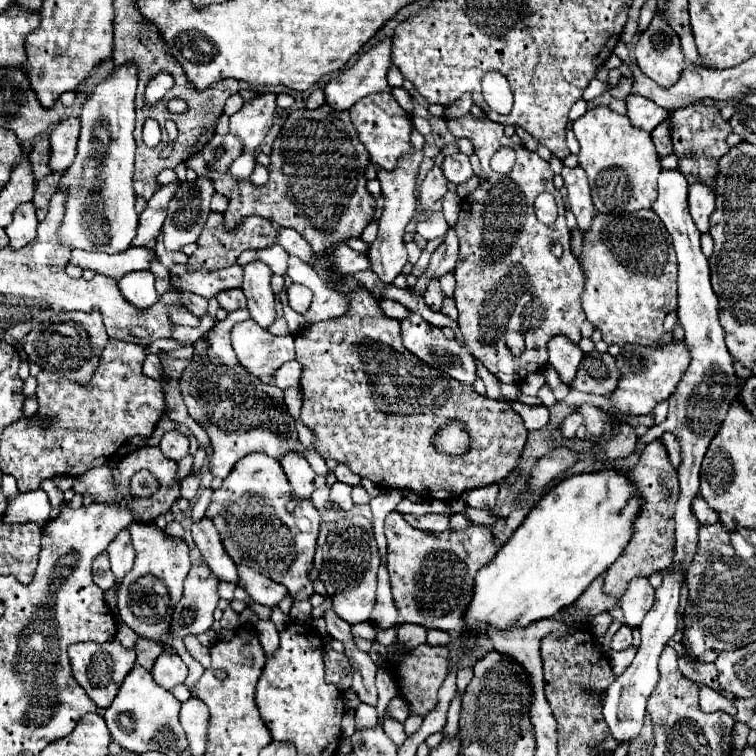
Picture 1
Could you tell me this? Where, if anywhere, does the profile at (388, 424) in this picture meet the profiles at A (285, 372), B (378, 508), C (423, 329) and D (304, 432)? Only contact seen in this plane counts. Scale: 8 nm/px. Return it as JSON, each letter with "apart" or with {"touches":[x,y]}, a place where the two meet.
{"A":{"touches":[302,370]},"B":{"touches":[395,487]},"C":{"touches":[427,363]},"D":{"touches":[309,429]}}

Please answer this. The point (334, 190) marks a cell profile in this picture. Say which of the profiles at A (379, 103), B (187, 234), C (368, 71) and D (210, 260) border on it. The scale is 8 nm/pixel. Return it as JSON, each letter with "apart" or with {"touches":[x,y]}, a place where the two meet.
{"A":{"touches":[367,150]},"B":{"touches":[213,184]},"C":{"touches":[336,109]},"D":{"touches":[261,217]}}

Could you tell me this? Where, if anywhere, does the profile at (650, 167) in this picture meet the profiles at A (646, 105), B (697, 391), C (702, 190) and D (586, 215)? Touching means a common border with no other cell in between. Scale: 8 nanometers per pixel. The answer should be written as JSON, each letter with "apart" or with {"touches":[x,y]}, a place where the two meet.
{"A":{"touches":[636,125]},"B":{"touches":[656,189]},"C":"apart","D":{"touches":[589,186]}}

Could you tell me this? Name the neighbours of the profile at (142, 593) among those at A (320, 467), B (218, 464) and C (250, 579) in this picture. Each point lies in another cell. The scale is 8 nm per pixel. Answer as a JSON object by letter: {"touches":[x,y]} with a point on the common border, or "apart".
{"A":"apart","B":"apart","C":"apart"}

